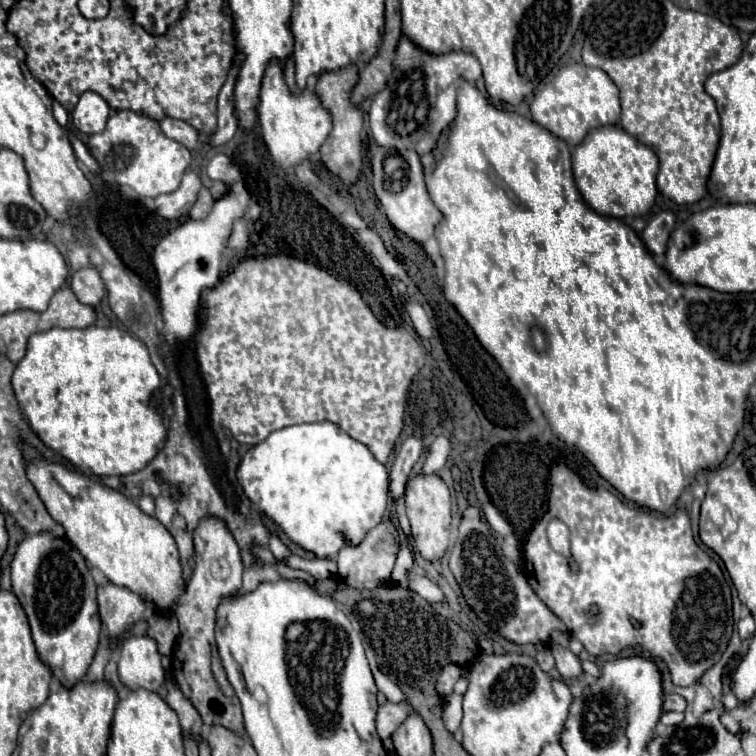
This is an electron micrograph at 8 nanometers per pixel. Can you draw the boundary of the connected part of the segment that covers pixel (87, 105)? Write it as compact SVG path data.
M84 92L72 112L74 126L84 134L98 134L106 128L110 106L96 92Z

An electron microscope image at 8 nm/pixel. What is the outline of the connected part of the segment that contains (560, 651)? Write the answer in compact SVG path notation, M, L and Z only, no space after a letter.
M552 632L550 636L550 646L552 646L552 654L556 658L556 670L560 672L562 678L572 678L578 680L582 676L582 666L578 662L578 656L574 656L568 648L568 634L562 632Z

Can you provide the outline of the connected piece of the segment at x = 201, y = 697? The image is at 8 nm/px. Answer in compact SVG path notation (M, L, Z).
M204 518L198 524L194 532L194 548L196 548L194 576L186 584L186 592L174 604L174 614L180 622L180 640L172 656L172 670L184 696L194 704L194 708L202 716L204 730L208 730L214 724L220 724L224 728L230 728L230 732L234 732L236 736L246 738L240 702L230 682L226 680L214 640L216 610L218 604L222 602L222 596L238 596L242 588L244 566L240 560L240 550L230 530L224 526L222 520L216 518Z

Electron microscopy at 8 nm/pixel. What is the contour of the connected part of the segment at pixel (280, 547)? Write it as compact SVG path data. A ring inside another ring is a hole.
M270 536L270 552L278 558L278 560L286 560L286 558L290 558L292 556L292 552L280 542L280 538L276 538L276 536Z

